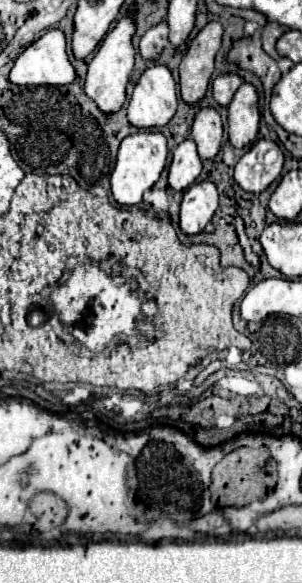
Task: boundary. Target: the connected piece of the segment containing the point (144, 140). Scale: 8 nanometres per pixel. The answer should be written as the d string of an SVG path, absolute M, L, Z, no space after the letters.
M140 131L134 135L128 135L118 149L116 167L112 171L110 183L112 183L112 195L116 203L120 205L138 205L144 197L144 193L160 179L160 173L166 167L168 149L166 149L166 137L158 131Z

